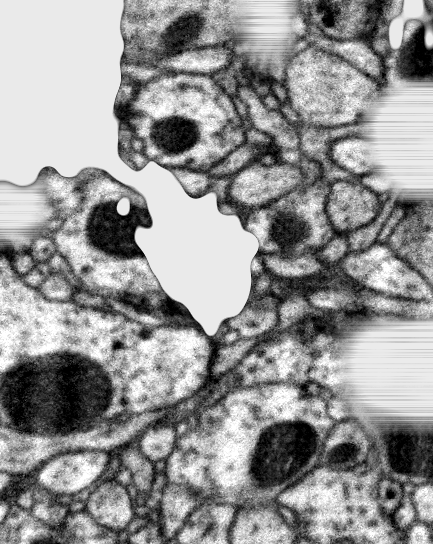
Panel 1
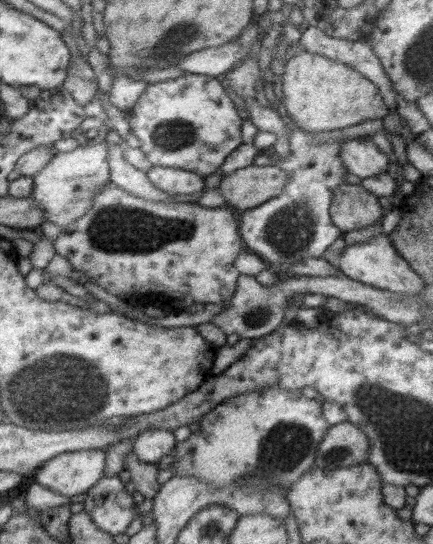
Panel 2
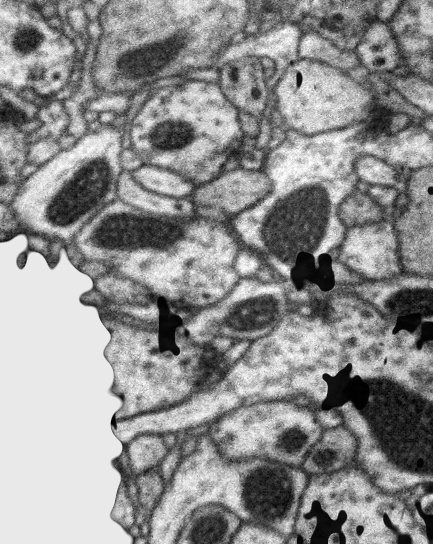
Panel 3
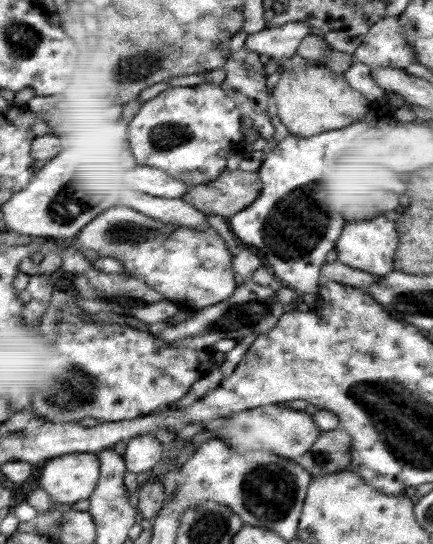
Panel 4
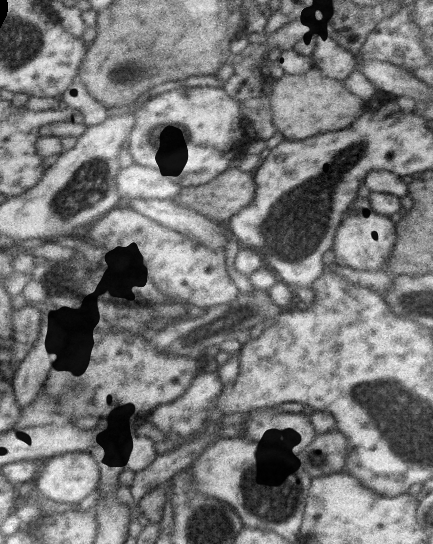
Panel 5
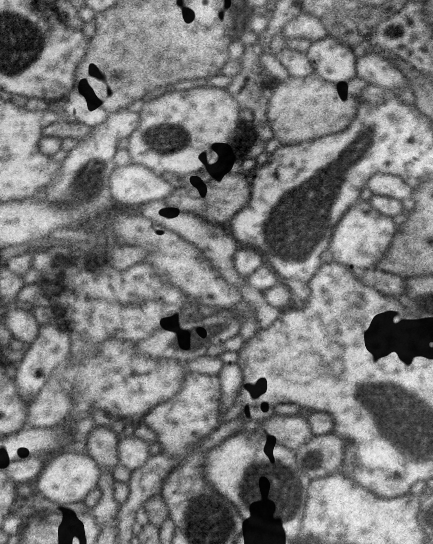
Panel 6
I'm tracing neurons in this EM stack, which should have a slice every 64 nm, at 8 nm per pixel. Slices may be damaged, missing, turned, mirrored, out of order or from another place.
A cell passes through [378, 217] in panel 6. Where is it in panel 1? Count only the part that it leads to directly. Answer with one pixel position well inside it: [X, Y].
[377, 269]

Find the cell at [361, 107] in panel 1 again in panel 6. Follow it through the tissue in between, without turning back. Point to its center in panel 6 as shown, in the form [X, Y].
[302, 109]

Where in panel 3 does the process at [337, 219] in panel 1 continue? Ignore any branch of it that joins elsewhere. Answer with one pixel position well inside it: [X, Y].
[357, 209]

